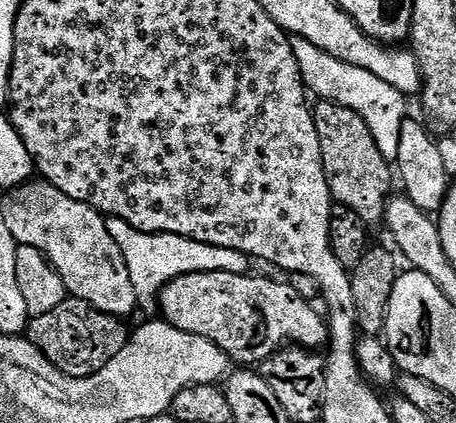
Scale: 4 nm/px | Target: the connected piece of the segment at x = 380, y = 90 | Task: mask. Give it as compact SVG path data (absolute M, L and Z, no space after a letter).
M301 36L290 37L289 42L297 58L307 90L318 99L333 100L339 105L356 110L372 131L374 141L377 142L382 156L387 161L394 162L397 158L397 148L399 148L401 126L409 114L407 112L408 99L377 75L362 70L361 67L341 62L340 59L327 54L325 50L321 50L313 42L308 42Z

